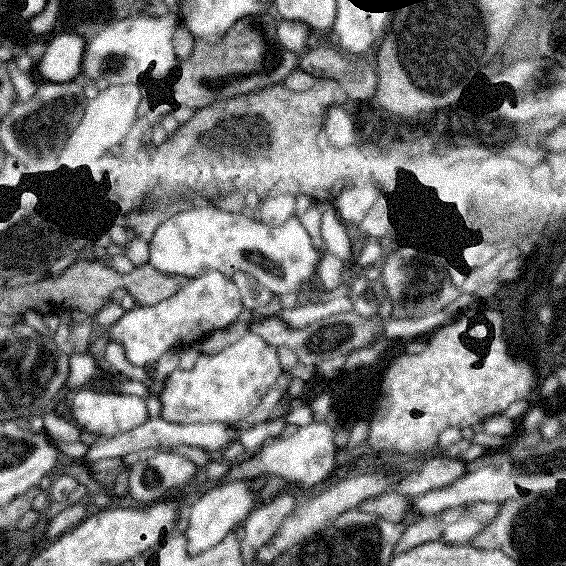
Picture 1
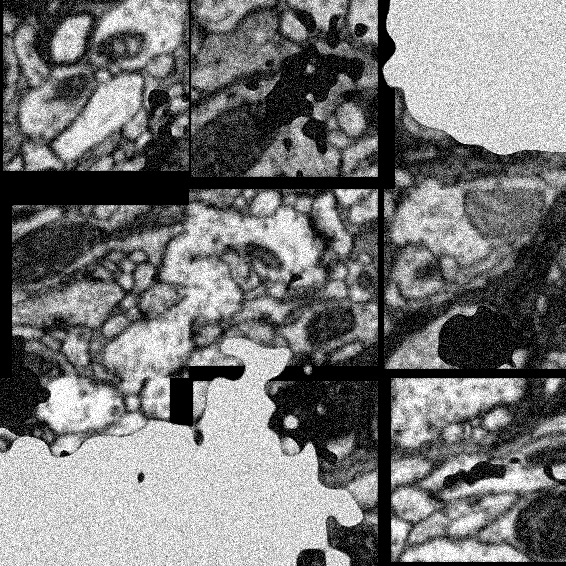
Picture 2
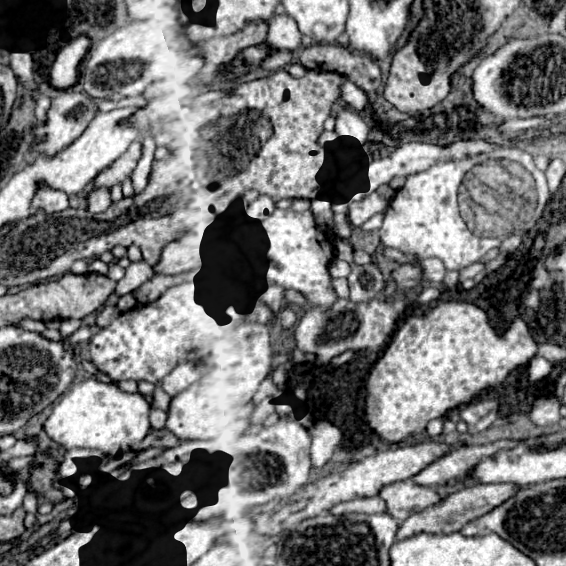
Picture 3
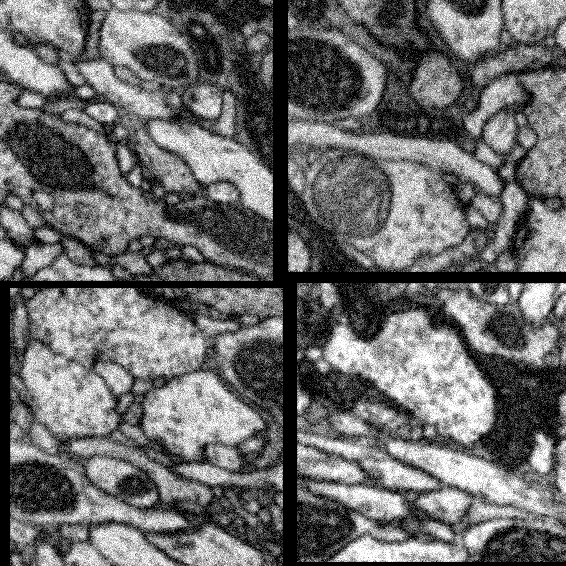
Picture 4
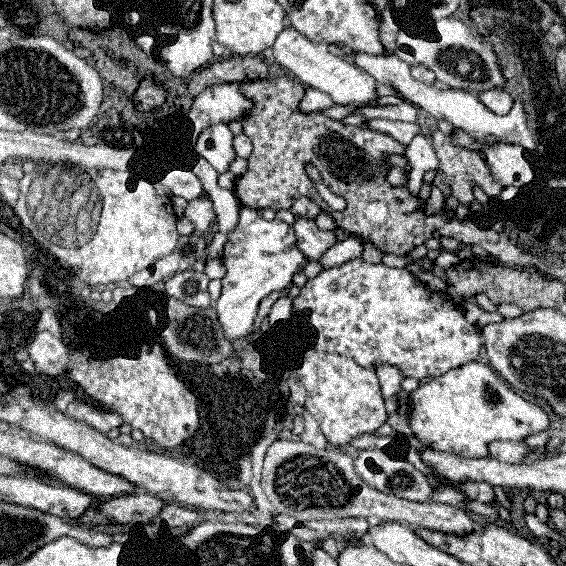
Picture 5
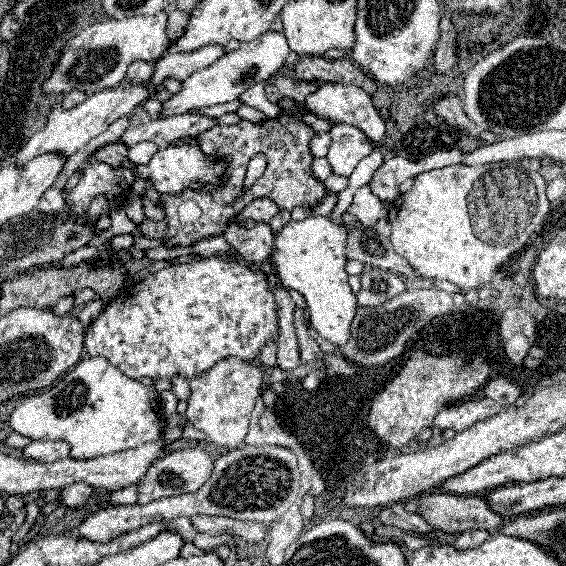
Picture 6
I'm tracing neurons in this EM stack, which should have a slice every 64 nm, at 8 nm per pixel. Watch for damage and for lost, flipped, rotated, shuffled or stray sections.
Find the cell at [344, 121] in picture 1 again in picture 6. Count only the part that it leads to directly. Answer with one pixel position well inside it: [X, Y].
[350, 145]

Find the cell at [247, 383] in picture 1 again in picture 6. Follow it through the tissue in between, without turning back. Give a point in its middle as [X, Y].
[221, 403]

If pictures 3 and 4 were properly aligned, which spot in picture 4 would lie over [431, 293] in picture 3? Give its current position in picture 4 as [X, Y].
[429, 299]

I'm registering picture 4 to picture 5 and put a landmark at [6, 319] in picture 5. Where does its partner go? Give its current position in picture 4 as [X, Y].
[303, 315]

